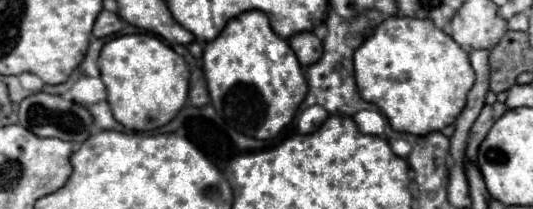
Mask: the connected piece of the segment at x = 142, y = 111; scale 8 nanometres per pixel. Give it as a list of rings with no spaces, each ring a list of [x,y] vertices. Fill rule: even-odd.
[[[149,34],[118,35],[105,42],[99,56],[101,80],[107,86],[105,100],[127,130],[153,132],[171,122],[187,100],[189,68],[185,60],[159,37]]]

